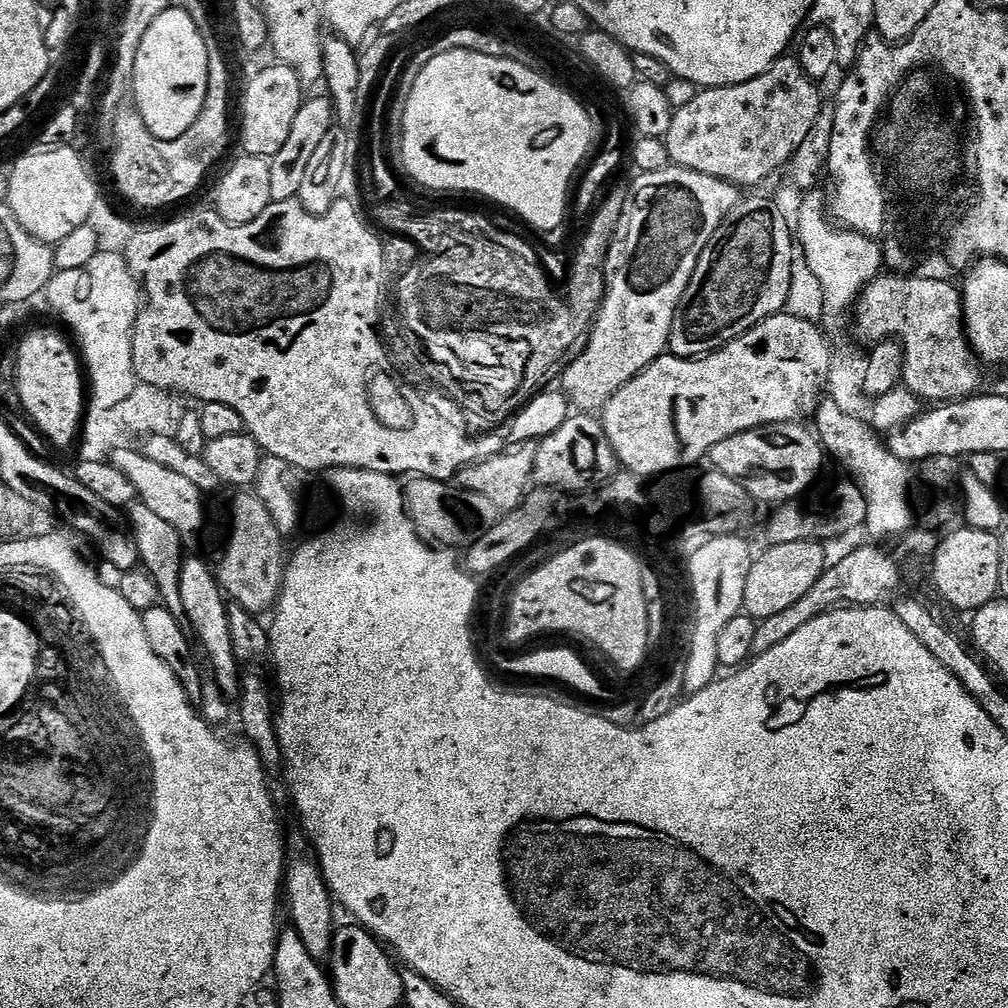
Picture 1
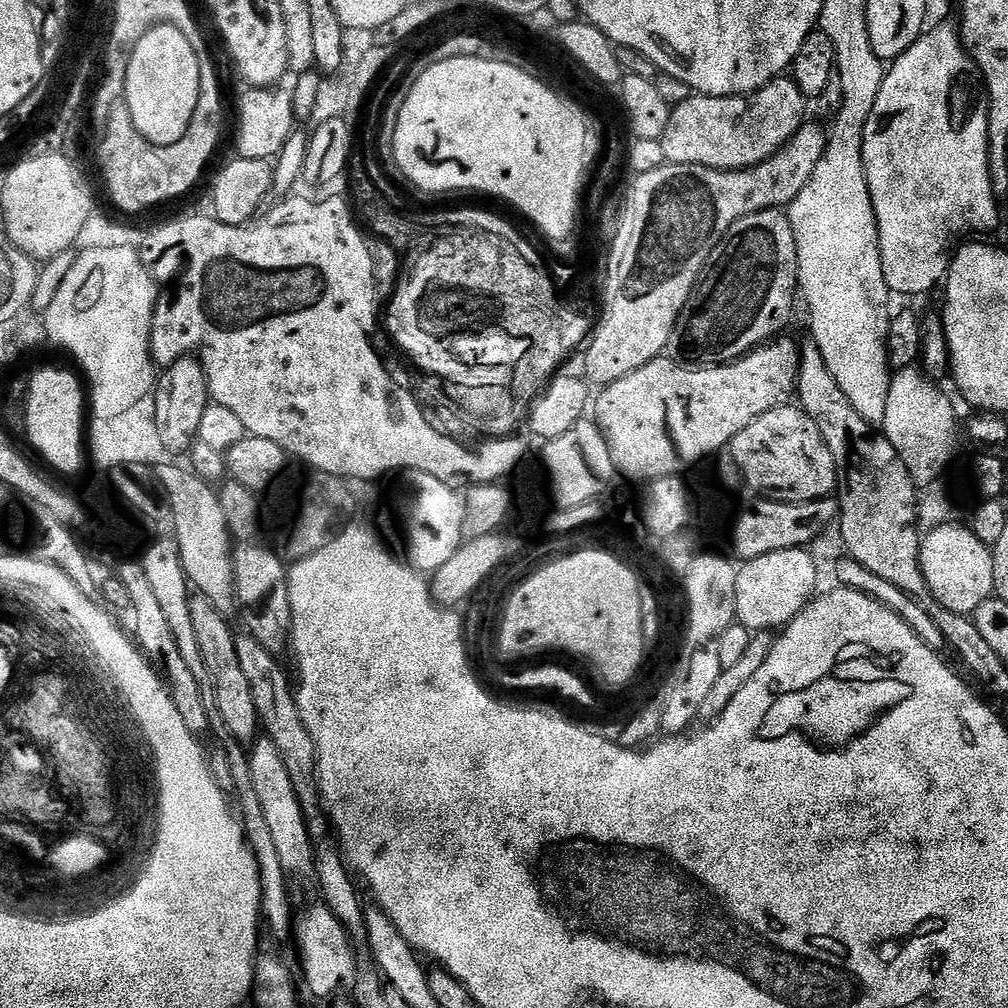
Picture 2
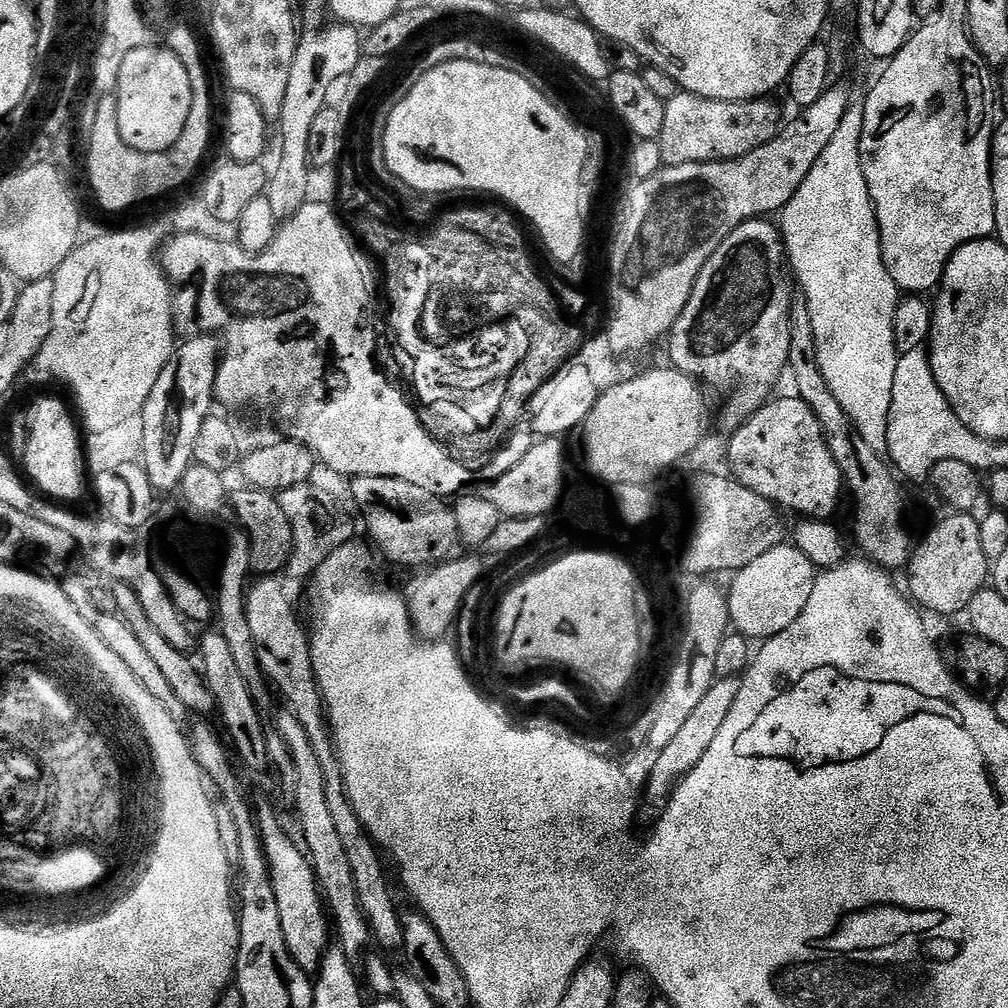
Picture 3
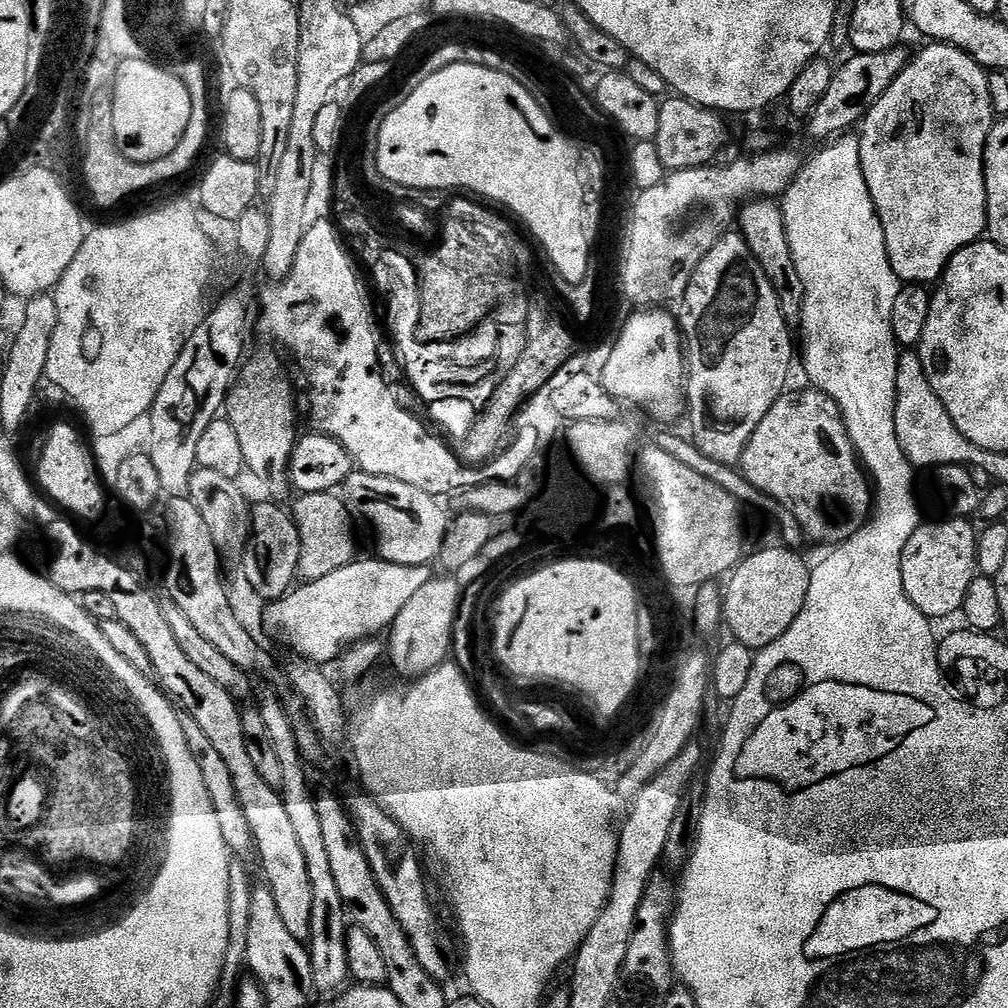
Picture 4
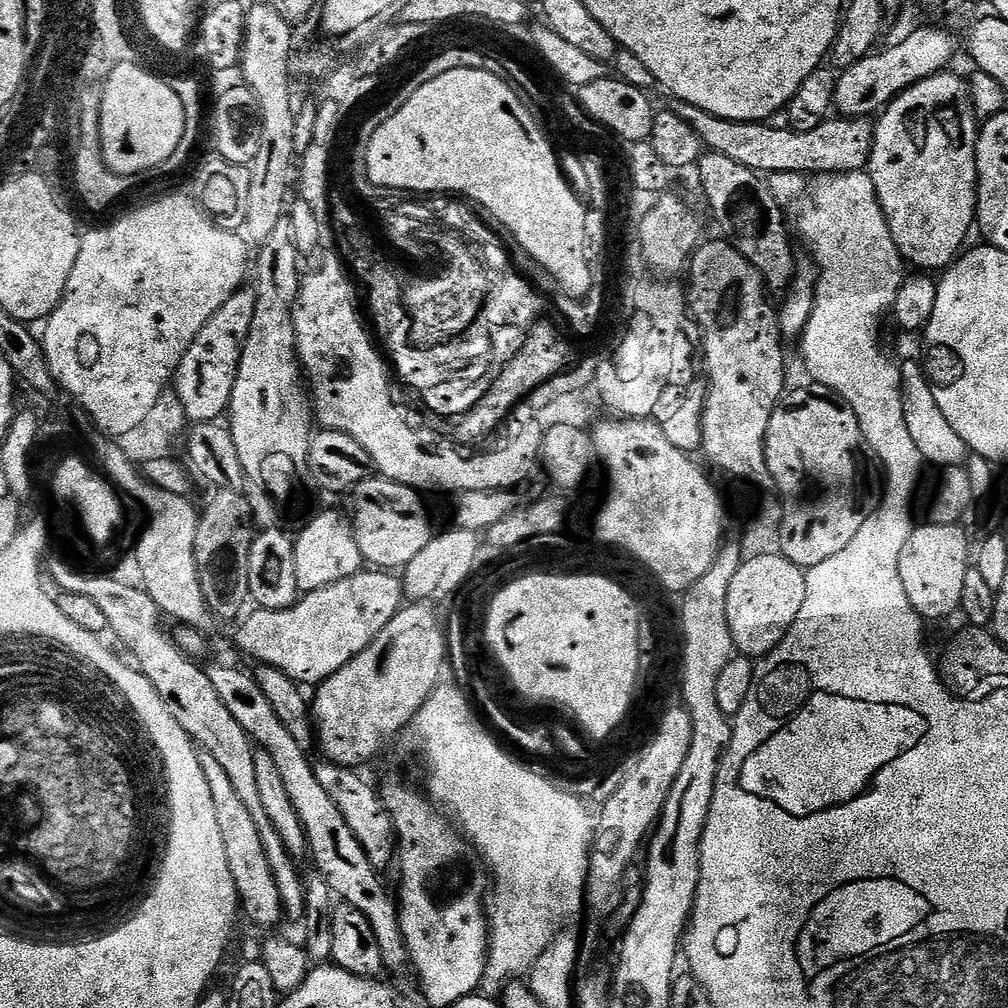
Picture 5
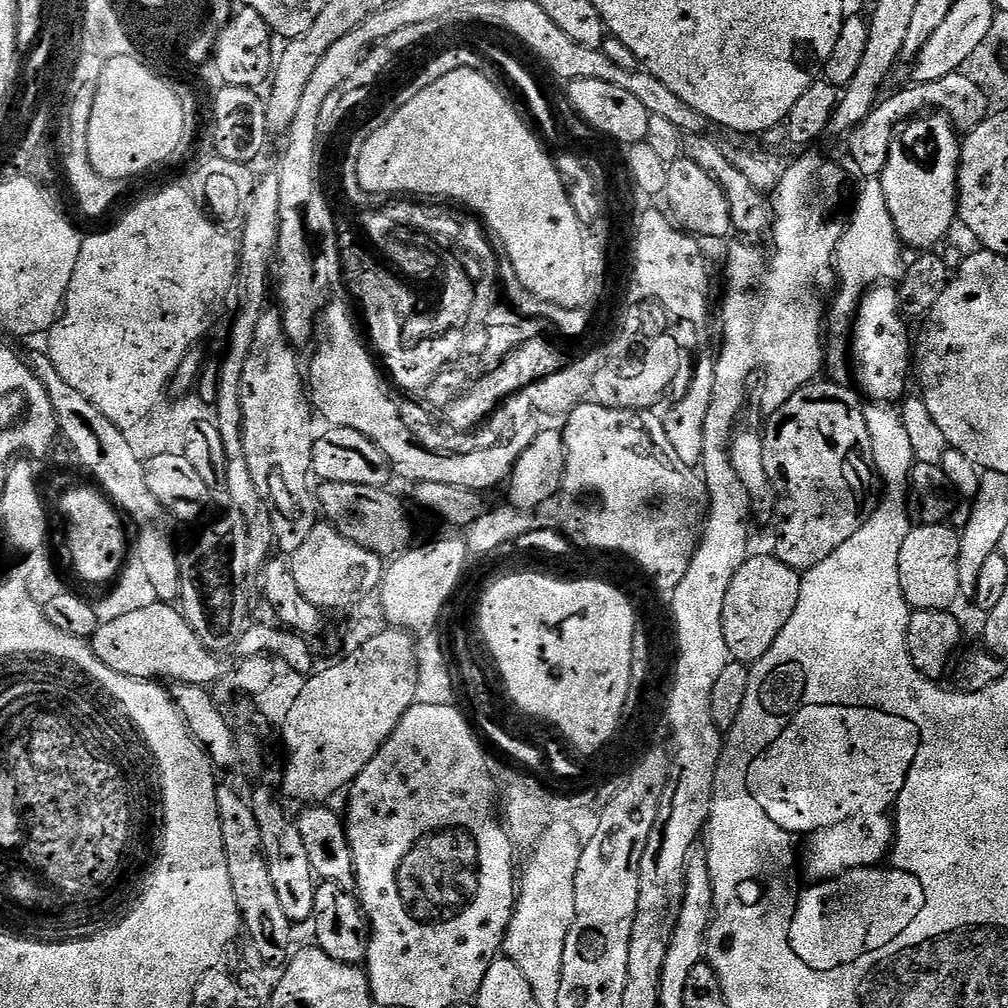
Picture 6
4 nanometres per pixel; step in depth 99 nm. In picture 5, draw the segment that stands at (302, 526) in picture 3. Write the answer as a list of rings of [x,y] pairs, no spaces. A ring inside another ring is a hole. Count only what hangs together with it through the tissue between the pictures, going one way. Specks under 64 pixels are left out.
[[[320,512],[294,540],[296,557],[294,566],[298,569],[298,586],[307,594],[322,586],[330,586],[342,578],[358,574],[366,564],[356,541],[356,533],[336,512]]]

